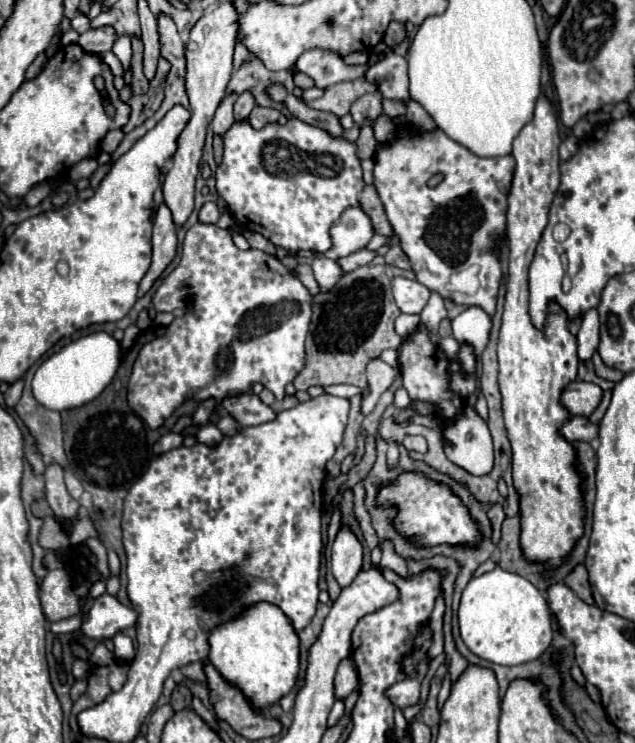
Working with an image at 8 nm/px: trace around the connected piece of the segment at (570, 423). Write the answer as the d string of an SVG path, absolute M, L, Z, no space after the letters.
M573 416L569 418L561 428L559 434L567 440L567 442L575 442L575 440L583 440L583 442L591 442L597 438L597 426L591 424L585 416Z

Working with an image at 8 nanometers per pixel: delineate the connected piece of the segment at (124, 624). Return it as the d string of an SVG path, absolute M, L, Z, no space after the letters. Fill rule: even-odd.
M103 594L93 602L89 616L81 626L81 632L93 640L107 640L113 638L119 630L133 626L135 620L137 616L133 608L123 606L111 594Z

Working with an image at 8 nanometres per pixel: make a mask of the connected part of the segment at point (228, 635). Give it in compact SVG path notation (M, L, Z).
M257 604L239 616L239 620L231 620L231 624L223 624L223 628L215 628L211 632L211 664L227 678L235 682L249 702L257 708L265 708L265 704L275 704L281 696L285 696L299 672L299 638L291 628L291 622L279 608L273 604Z

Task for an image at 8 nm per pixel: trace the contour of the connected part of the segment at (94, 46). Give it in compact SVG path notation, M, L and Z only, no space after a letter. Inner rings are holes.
M113 28L87 30L85 34L81 34L81 48L83 48L85 52L103 54L103 52L111 50L113 42L115 42L115 32L113 32Z

